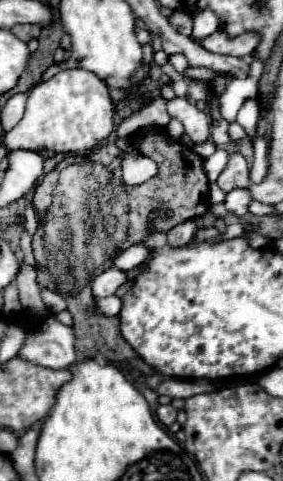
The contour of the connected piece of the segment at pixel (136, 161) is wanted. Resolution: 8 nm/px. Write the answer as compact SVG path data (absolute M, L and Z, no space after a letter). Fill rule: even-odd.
M122 152L122 180L128 186L142 184L158 174L156 162L146 156L132 156L130 152Z

